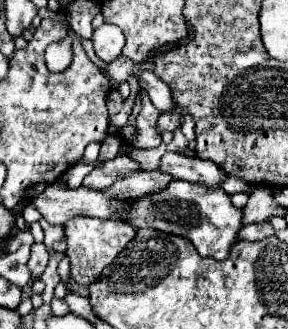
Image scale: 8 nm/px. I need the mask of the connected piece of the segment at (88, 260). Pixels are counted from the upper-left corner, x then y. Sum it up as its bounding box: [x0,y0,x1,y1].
[65,217,135,285]

